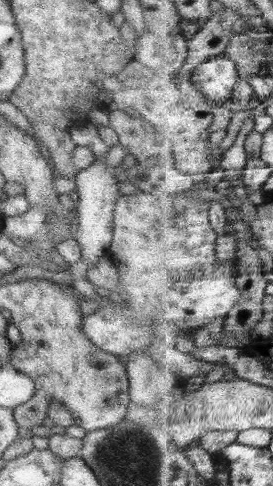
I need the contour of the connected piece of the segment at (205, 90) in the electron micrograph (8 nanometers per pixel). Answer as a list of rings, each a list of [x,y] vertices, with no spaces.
[[[219,55],[193,69],[193,84],[212,103],[222,104],[231,99],[239,80],[239,70],[233,60]]]

